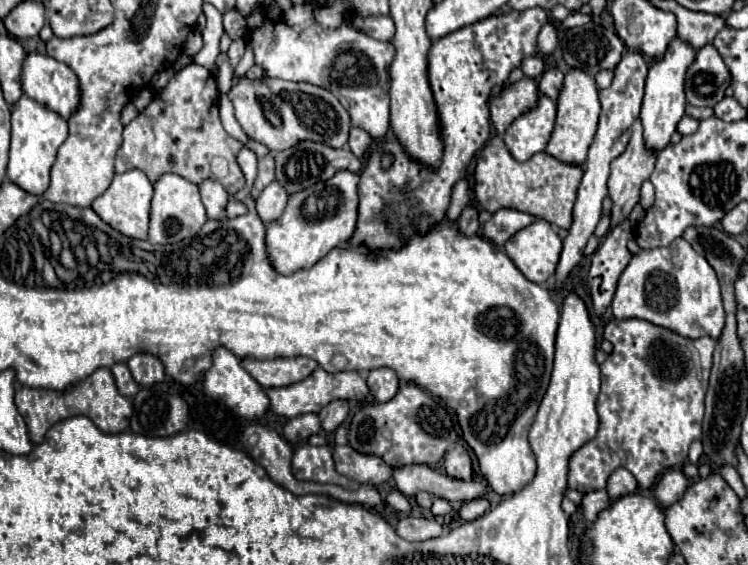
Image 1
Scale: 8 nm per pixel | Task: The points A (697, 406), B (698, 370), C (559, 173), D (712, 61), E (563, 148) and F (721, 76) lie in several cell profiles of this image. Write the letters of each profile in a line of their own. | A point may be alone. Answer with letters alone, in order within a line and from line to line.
A B
C
D F
E

